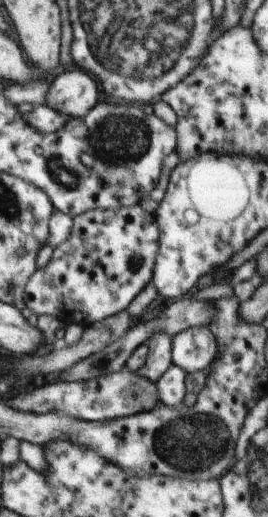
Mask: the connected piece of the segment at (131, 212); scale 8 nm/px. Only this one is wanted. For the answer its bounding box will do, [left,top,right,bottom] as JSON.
[24,204,161,327]

